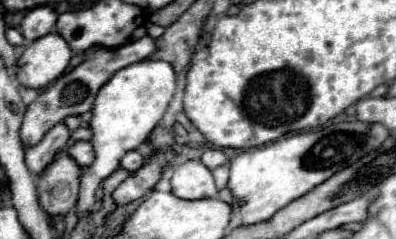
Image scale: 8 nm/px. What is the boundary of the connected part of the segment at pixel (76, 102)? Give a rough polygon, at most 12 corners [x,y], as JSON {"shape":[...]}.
{"shape":[[143,36],[99,50],[43,90],[23,116],[25,146],[69,114],[93,108],[119,70],[157,52]]}

